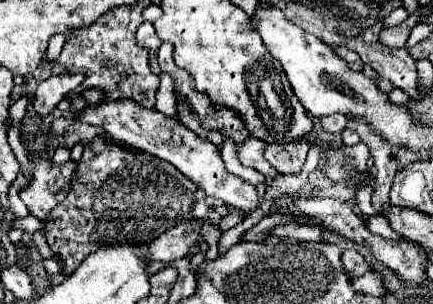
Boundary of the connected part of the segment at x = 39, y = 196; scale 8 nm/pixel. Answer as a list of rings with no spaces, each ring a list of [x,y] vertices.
[[[35,157],[33,165],[35,165],[33,181],[29,183],[27,189],[23,189],[19,193],[19,197],[23,199],[23,203],[35,217],[45,219],[49,215],[49,211],[57,203],[61,203],[61,199],[67,195],[69,181],[71,181],[71,175],[73,175],[77,163],[69,161],[61,167],[55,167],[49,161]]]

